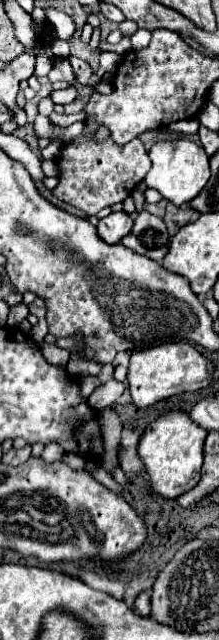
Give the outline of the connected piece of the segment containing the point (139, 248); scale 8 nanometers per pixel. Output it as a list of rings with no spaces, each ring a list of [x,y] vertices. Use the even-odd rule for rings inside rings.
[[[141,210],[131,232],[121,240],[121,244],[137,254],[161,262],[169,250],[169,234],[165,222],[159,216]]]

